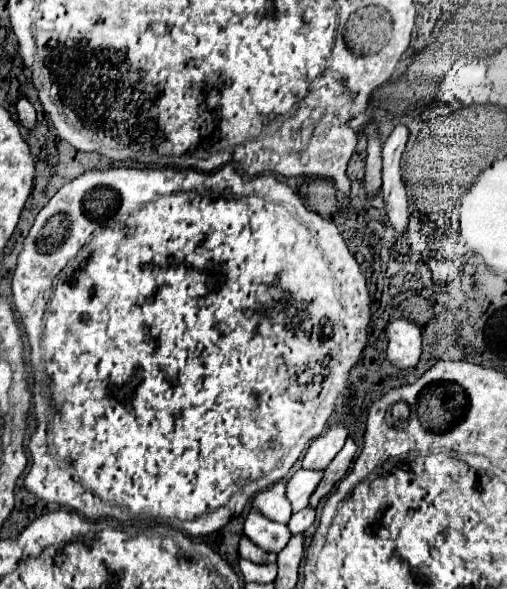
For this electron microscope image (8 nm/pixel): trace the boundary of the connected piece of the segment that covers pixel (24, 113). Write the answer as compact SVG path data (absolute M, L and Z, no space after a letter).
M23 94L17 98L17 114L19 114L19 120L25 128L31 128L35 124L35 108L27 100L27 96L23 96Z

